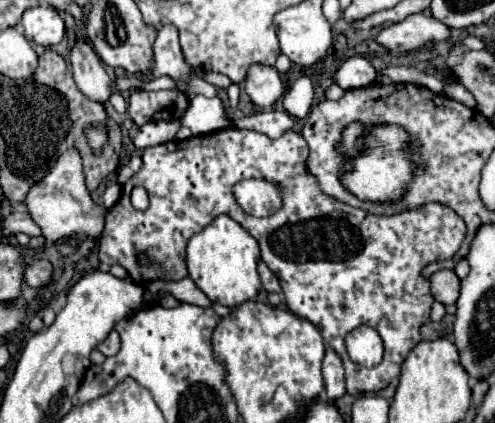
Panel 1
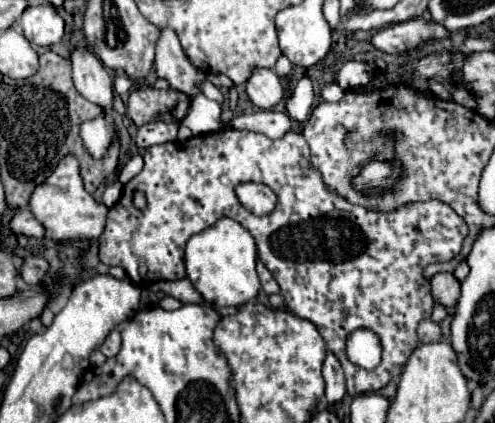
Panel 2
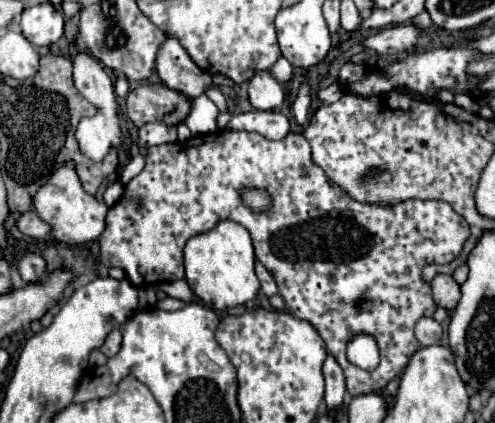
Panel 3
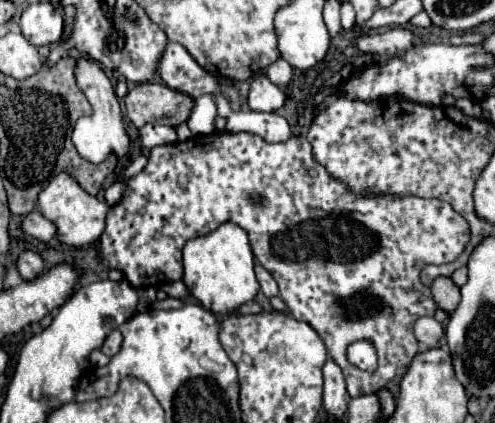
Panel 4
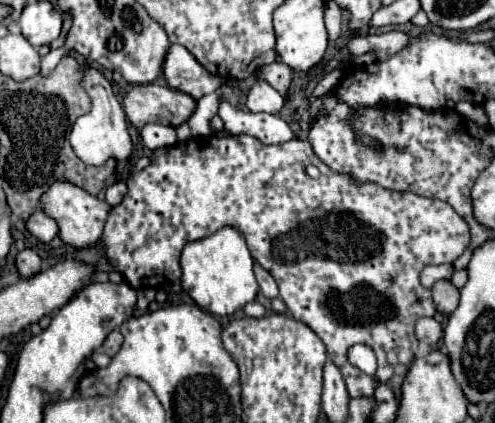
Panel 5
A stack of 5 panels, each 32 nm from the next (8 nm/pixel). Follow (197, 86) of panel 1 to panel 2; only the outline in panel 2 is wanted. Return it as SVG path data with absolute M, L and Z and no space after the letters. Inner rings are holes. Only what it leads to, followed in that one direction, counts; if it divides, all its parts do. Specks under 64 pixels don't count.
M200 82L200 84L198 84L198 90L200 90L200 94L204 94L204 96L208 96L208 98L212 98L212 100L218 100L220 104L224 102L220 90L218 90L214 84L210 84L210 82Z

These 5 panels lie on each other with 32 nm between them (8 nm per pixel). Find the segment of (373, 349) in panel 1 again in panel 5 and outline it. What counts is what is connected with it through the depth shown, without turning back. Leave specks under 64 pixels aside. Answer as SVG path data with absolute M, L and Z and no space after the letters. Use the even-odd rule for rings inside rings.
M354 344L348 350L348 360L358 366L362 372L374 376L376 374L376 354L366 344Z

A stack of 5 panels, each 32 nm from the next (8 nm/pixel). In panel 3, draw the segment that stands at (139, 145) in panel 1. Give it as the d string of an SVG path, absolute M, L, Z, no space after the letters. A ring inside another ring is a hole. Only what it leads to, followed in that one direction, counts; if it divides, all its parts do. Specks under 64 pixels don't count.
M164 122L144 124L138 130L138 145L149 148L158 144L168 144L176 140L176 126L166 126Z

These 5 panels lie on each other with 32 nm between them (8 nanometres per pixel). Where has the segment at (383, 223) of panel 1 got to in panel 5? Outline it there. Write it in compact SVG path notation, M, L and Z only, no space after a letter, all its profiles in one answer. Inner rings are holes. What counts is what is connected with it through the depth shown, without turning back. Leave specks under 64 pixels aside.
M210 134L210 136L204 136L204 138L190 138L186 142L178 142L178 144L168 146L168 148L156 148L152 158L150 158L150 164L144 170L140 170L140 172L136 172L128 178L128 192L126 192L124 200L118 206L114 206L108 214L106 228L104 228L104 234L102 234L102 244L104 244L104 254L110 262L110 266L116 268L118 272L122 272L126 282L132 288L156 288L156 286L180 282L180 276L182 276L180 254L182 254L182 248L184 248L186 242L206 238L206 236L214 234L216 230L220 230L222 226L228 226L228 224L238 228L246 236L252 258L274 276L274 280L280 288L280 298L284 300L290 314L296 320L308 324L320 336L320 340L326 344L330 360L340 368L340 372L344 376L350 398L372 396L378 384L386 384L394 376L396 366L402 366L402 364L408 366L412 362L412 358L418 350L418 340L414 336L414 324L416 324L418 318L434 316L434 312L436 312L430 290L420 284L420 272L428 264L444 264L444 262L456 260L466 250L466 246L470 244L468 224L464 224L464 218L460 218L460 214L456 214L454 208L448 202L434 200L434 198L422 198L422 196L416 196L412 192L390 192L390 190L384 190L376 184L358 186L348 176L334 174L330 168L326 168L316 158L310 142L306 142L302 138L292 138L292 140L282 142L282 144L260 144L260 140L256 140L254 136L220 136L220 134ZM308 164L318 166L320 178L314 180L306 174ZM356 342L368 344L378 354L378 374L376 374L376 378L360 372L356 366L350 366L350 362L346 358L346 350Z

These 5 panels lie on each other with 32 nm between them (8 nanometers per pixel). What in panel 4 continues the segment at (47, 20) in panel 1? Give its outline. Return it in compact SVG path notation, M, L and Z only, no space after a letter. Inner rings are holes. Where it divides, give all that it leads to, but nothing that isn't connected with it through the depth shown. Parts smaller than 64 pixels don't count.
M38 2L24 8L20 28L24 38L34 46L50 46L62 38L62 12L50 2Z

